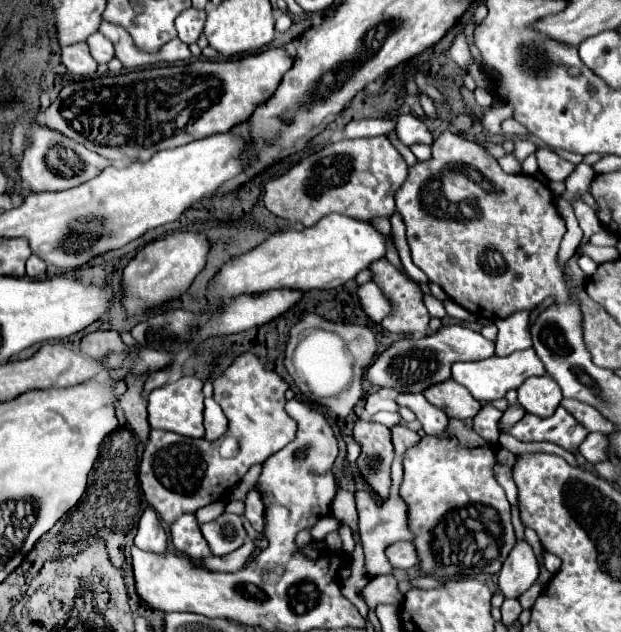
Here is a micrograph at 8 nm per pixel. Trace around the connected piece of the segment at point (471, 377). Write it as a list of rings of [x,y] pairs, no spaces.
[[[534,348],[524,350],[524,352],[514,352],[512,356],[506,356],[506,358],[492,356],[492,358],[478,360],[478,362],[454,362],[452,364],[452,380],[462,384],[464,388],[468,388],[468,392],[480,402],[504,398],[504,394],[508,390],[516,390],[526,378],[544,376],[544,374],[546,374],[546,368],[544,368],[542,360],[538,360]]]

